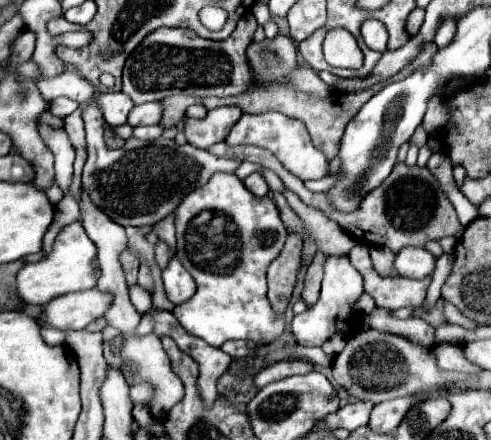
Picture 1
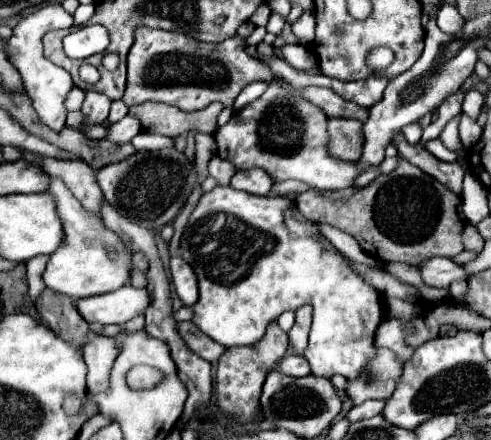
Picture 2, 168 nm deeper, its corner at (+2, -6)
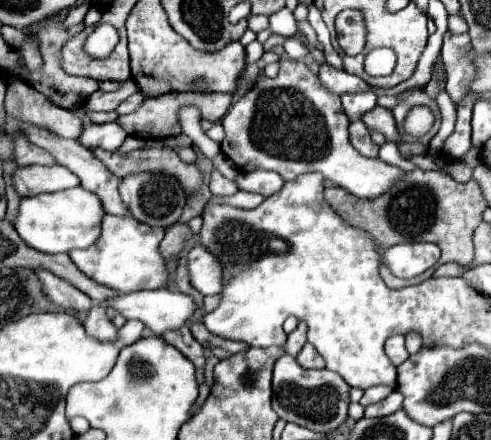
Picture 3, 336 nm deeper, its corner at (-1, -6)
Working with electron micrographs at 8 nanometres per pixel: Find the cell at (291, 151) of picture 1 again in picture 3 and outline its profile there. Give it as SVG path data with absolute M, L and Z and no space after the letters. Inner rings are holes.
M279 59L279 75L259 81L223 117L225 139L221 151L243 173L259 169L251 165L265 165L285 181L295 181L303 173L321 173L325 181L355 197L375 199L389 191L403 171L381 159L363 157L349 143L347 125L349 119L339 97L327 91L303 61Z

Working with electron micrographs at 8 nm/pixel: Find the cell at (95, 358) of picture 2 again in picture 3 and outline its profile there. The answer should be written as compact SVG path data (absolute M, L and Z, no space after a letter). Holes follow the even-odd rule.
M99 305L91 307L91 313L85 319L85 331L87 331L87 335L91 335L91 337L95 337L103 343L117 339L117 329L105 317L105 309L99 307Z

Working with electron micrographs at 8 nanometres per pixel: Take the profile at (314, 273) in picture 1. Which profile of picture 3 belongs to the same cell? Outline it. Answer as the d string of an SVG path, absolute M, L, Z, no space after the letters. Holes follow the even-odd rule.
M301 321L301 323L297 325L297 329L295 329L293 333L289 333L289 335L287 335L285 349L287 349L287 353L289 353L291 357L297 357L305 343L307 343L307 325Z

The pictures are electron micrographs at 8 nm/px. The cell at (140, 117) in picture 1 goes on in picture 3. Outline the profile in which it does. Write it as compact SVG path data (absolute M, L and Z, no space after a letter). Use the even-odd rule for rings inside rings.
M81 109L75 111L75 115L79 115L85 123L85 131L83 135L77 139L79 143L83 143L85 147L101 147L101 149L107 149L107 151L115 151L121 147L121 143L125 141L127 137L127 131L123 131L123 125L119 121L111 121L111 123L103 123L103 125L95 125L95 123L89 123Z

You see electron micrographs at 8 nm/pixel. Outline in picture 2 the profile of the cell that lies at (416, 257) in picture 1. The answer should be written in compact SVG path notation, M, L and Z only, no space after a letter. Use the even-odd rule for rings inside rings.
M428 259L428 263L422 263L420 267L424 283L432 287L450 287L454 281L468 281L472 273L464 269L464 265L454 263L452 259Z

